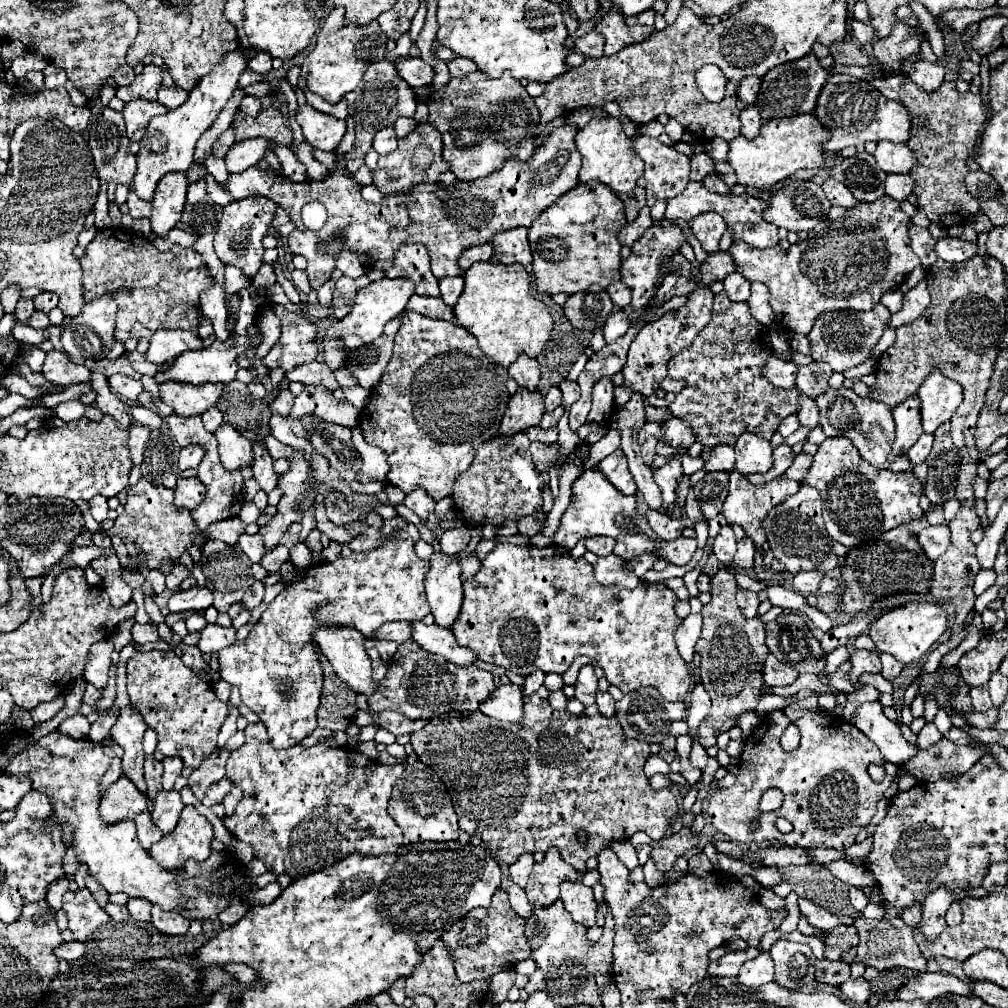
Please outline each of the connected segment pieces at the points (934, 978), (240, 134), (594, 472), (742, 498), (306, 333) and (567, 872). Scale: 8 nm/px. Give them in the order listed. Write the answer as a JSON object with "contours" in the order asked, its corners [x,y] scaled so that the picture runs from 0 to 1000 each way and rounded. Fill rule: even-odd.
{"contours":[[[[915,965],[913,969],[903,971],[891,983],[891,991],[895,991],[895,993],[915,991],[915,993],[923,995],[925,991],[929,991],[935,985],[948,985],[948,987],[964,989],[964,979],[942,965]]],[[[276,108],[258,110],[256,116],[248,116],[248,114],[234,110],[230,118],[230,126],[234,128],[234,142],[242,138],[262,136],[262,138],[268,138],[276,144],[290,148],[292,132],[290,132],[288,120],[282,118],[282,114]]],[[[581,465],[567,481],[567,497],[558,513],[558,521],[554,529],[550,531],[550,537],[552,541],[560,541],[562,545],[567,545],[575,537],[575,533],[581,535],[589,531],[603,531],[603,533],[613,535],[615,531],[627,529],[611,521],[609,517],[611,509],[619,509],[621,513],[629,515],[631,513],[631,493],[611,487],[611,483],[599,473],[599,469],[595,469],[595,465]]],[[[726,467],[724,469],[724,487],[722,487],[722,493],[718,497],[716,511],[722,515],[724,521],[728,521],[728,519],[734,521],[740,527],[740,531],[748,537],[748,543],[752,545],[752,543],[756,543],[760,539],[760,529],[756,525],[756,515],[760,513],[760,509],[766,503],[774,501],[780,493],[788,491],[792,485],[794,485],[794,477],[786,477],[786,475],[778,473],[778,471],[766,475],[766,477],[758,479],[758,481],[744,481],[738,471],[734,471],[732,467]]],[[[274,303],[274,313],[280,318],[278,338],[268,346],[262,354],[262,362],[266,366],[282,366],[288,368],[294,362],[308,360],[315,354],[313,340],[313,322],[306,318],[300,311],[288,311],[280,303]]],[[[544,842],[538,856],[532,856],[526,874],[520,880],[524,894],[532,900],[544,900],[556,890],[556,876],[558,874],[573,874],[573,864],[560,856],[554,842]]]]}

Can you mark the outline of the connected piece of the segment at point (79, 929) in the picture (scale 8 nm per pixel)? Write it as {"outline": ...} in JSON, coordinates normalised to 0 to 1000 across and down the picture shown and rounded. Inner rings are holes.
{"outline":[[[87,882],[65,884],[62,890],[62,902],[67,910],[67,922],[75,934],[85,934],[99,918],[109,914],[109,908],[95,896]]]}

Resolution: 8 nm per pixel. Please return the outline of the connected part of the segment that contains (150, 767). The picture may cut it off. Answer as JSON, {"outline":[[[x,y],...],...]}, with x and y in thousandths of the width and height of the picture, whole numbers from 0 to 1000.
{"outline":[[[145,749],[143,753],[143,773],[145,773],[145,789],[151,795],[157,787],[157,783],[161,783],[159,779],[159,771],[161,771],[161,757],[153,753],[153,749]]]}

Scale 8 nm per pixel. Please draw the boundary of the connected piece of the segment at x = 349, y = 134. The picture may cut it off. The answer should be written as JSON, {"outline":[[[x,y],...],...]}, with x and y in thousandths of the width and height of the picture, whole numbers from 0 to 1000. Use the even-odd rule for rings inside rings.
{"outline":[[[345,116],[345,118],[343,118],[343,132],[341,132],[337,144],[331,148],[331,152],[333,152],[333,154],[345,152],[345,150],[349,148],[349,144],[351,144],[351,120],[349,120],[349,116]]]}

